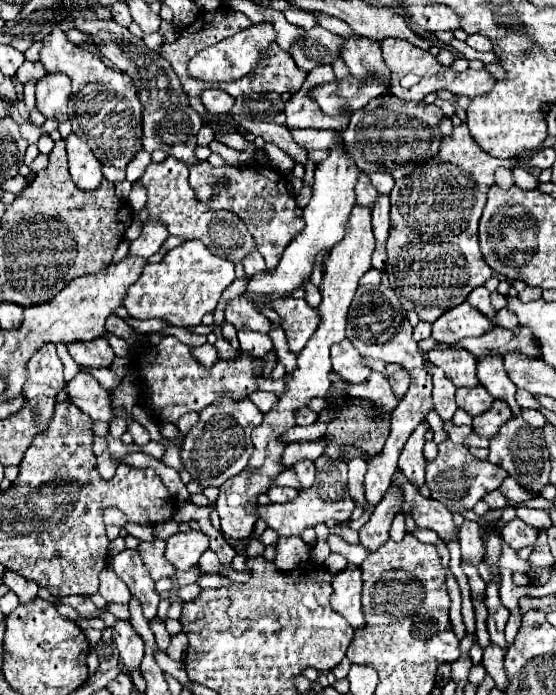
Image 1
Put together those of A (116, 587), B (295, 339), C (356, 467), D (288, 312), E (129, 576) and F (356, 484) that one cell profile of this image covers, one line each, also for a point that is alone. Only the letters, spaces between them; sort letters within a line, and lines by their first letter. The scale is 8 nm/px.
A
B D
C F
E

